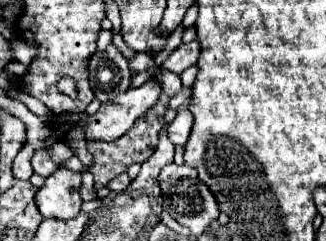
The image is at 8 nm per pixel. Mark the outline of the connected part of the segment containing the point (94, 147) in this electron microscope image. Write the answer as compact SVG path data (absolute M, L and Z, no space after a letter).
M161 69L161 73L157 73L157 79L159 79L161 85L163 85L159 103L157 103L155 107L151 107L151 111L147 111L145 115L141 115L141 117L135 121L135 127L131 127L131 131L127 131L125 135L121 135L121 137L115 139L113 143L93 141L93 139L87 141L87 149L89 149L89 153L93 155L93 165L89 167L89 171L91 171L93 177L95 177L95 189L107 187L109 181L111 181L113 177L125 173L129 165L133 165L133 163L137 163L137 161L143 161L143 159L149 159L149 157L153 155L153 151L155 151L155 147L157 147L157 133L159 133L159 129L163 127L163 123L165 123L163 117L165 117L165 111L169 109L169 99L183 89L179 75L175 75L175 73L171 73L171 71Z

